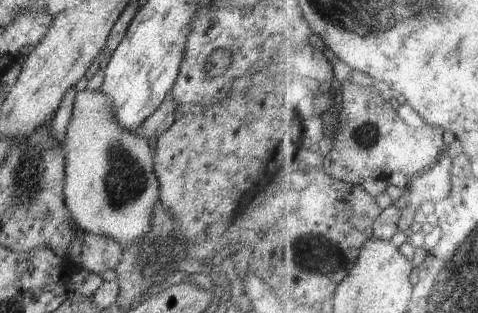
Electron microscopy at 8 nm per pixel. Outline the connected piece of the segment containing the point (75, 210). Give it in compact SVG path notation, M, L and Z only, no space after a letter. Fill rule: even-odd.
M78 91L73 103L73 114L62 146L65 160L65 206L80 233L105 237L117 243L124 252L136 245L153 228L153 215L160 202L160 188L153 172L153 154L149 140L135 136L135 132L120 129L113 120L109 99L98 91Z

